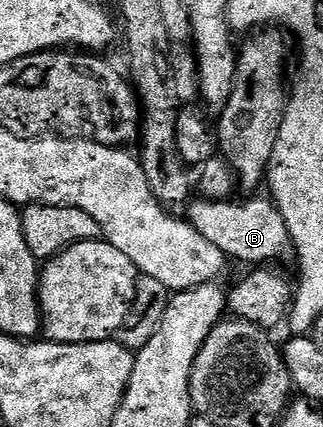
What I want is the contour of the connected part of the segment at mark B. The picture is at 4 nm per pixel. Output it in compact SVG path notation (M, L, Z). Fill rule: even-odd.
M245 197L242 203L227 199L210 201L194 198L187 208L188 222L230 260L253 263L249 265L269 265L272 259L285 259L288 255L290 258L294 254L293 242L279 209L273 204L272 198L253 198L257 197Z

